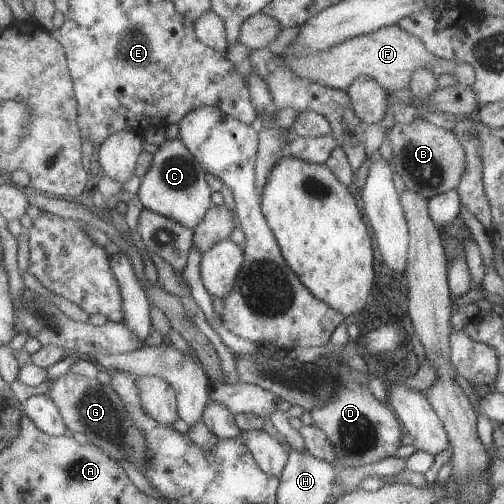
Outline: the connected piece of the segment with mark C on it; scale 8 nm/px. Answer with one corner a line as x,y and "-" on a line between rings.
182,138
165,141
154,153
151,170
141,177
137,196
144,207
168,216
183,226
195,230
213,208
213,189
209,186
206,170

